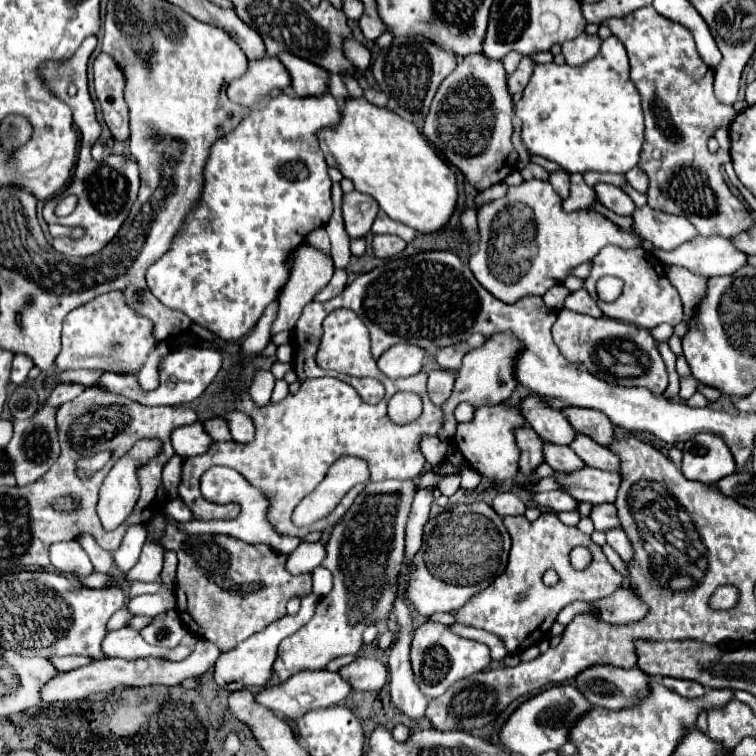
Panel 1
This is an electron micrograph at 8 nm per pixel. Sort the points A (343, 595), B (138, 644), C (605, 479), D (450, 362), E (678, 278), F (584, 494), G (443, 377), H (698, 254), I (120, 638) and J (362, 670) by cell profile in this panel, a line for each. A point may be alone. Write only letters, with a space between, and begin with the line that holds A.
A
B I
C F
D
E
G
H
J

